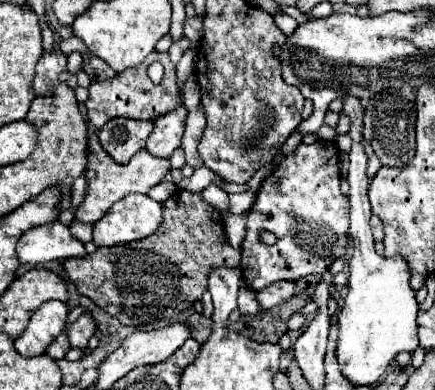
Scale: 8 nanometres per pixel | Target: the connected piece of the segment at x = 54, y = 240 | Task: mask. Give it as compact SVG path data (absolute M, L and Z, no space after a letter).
M61 222L29 228L17 242L19 264L45 264L51 260L65 260L85 254L83 242L73 238L69 228Z

